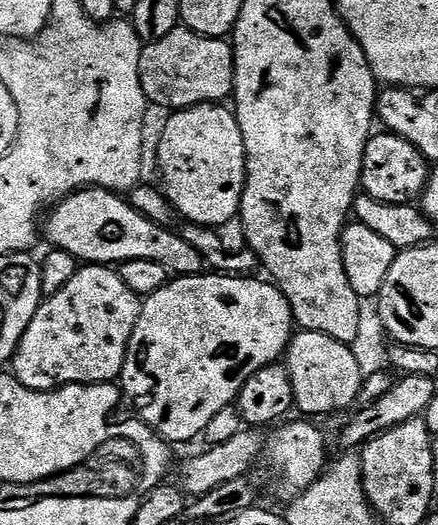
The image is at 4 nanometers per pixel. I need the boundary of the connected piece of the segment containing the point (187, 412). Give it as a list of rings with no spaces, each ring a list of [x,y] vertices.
[[[200,274],[198,276],[175,276],[168,279],[165,286],[161,286],[161,290],[157,290],[152,296],[146,297],[142,301],[139,317],[137,318],[137,326],[133,330],[133,334],[129,338],[129,346],[127,347],[127,357],[123,363],[123,375],[121,377],[121,392],[124,397],[127,396],[135,403],[138,419],[147,424],[152,430],[159,435],[162,440],[166,440],[168,445],[183,444],[186,440],[199,440],[202,437],[205,426],[209,426],[209,422],[220,410],[232,407],[239,399],[239,391],[241,386],[245,386],[245,382],[249,382],[252,374],[257,374],[257,370],[261,370],[265,366],[276,363],[286,353],[287,345],[291,343],[293,335],[293,317],[291,315],[291,307],[285,298],[285,294],[276,288],[274,283],[263,280],[247,280],[243,274]]]

